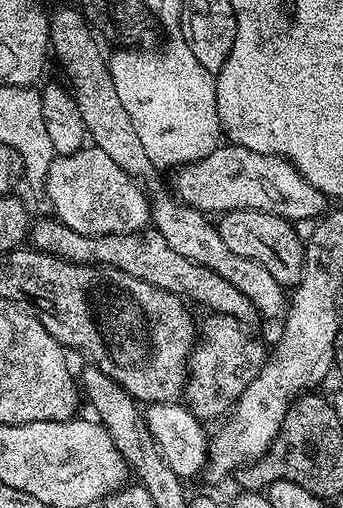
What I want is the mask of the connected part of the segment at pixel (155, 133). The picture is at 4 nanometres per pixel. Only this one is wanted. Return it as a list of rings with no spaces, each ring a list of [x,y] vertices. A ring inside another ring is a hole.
[[[173,23],[173,27],[164,27],[163,35],[169,40],[165,43],[165,51],[149,51],[153,49],[117,49],[114,55],[108,56],[107,62],[111,81],[115,81],[115,93],[119,101],[123,101],[123,109],[127,109],[127,117],[131,117],[131,125],[135,125],[135,133],[139,133],[139,142],[147,149],[147,157],[158,169],[173,167],[180,169],[187,163],[207,157],[222,142],[223,132],[217,104],[217,80],[211,73],[199,65],[195,53],[187,49],[185,38],[181,32],[181,23]]]

